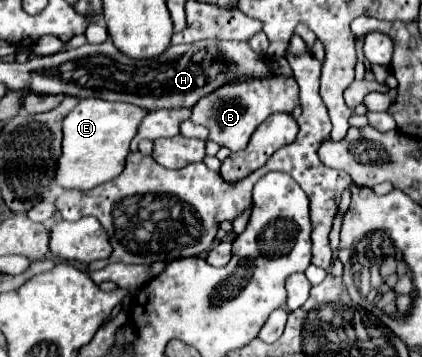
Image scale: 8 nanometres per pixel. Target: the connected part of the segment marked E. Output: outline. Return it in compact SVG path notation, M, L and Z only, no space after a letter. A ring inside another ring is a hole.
M83 98L63 122L63 152L59 156L55 184L61 188L91 190L119 176L125 168L129 144L147 114L147 110L127 102Z

